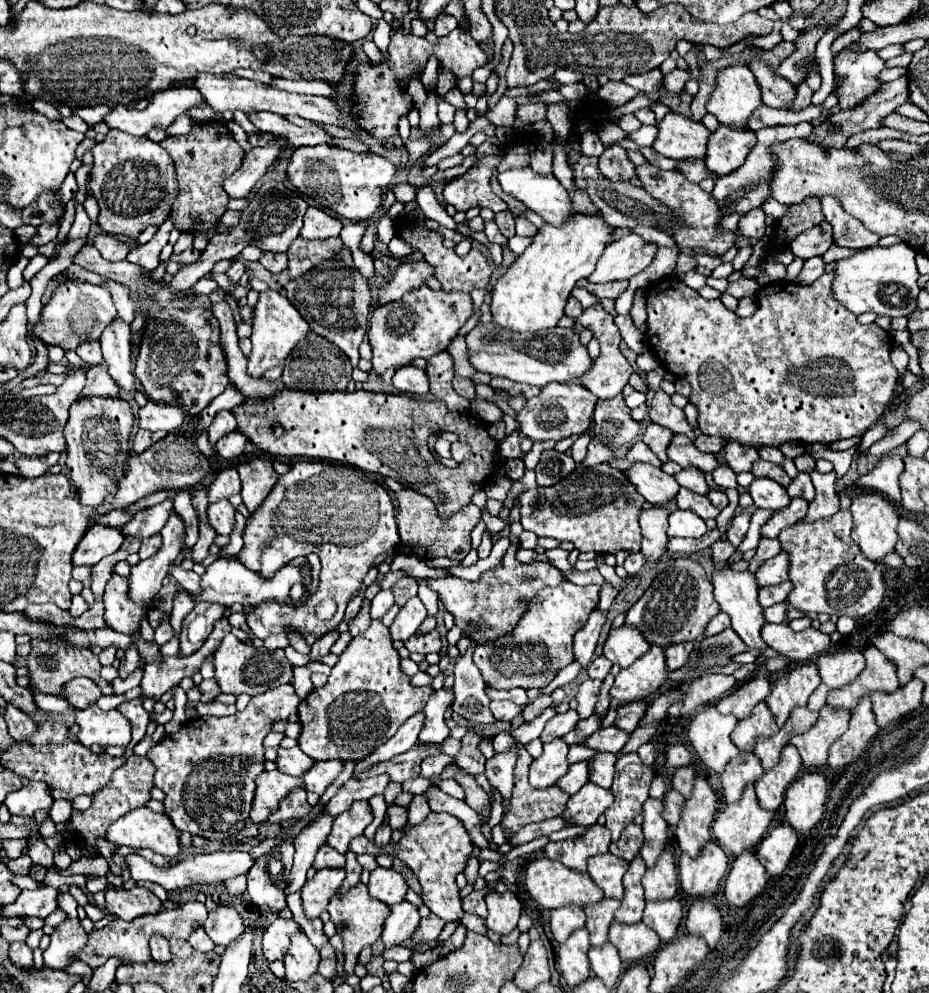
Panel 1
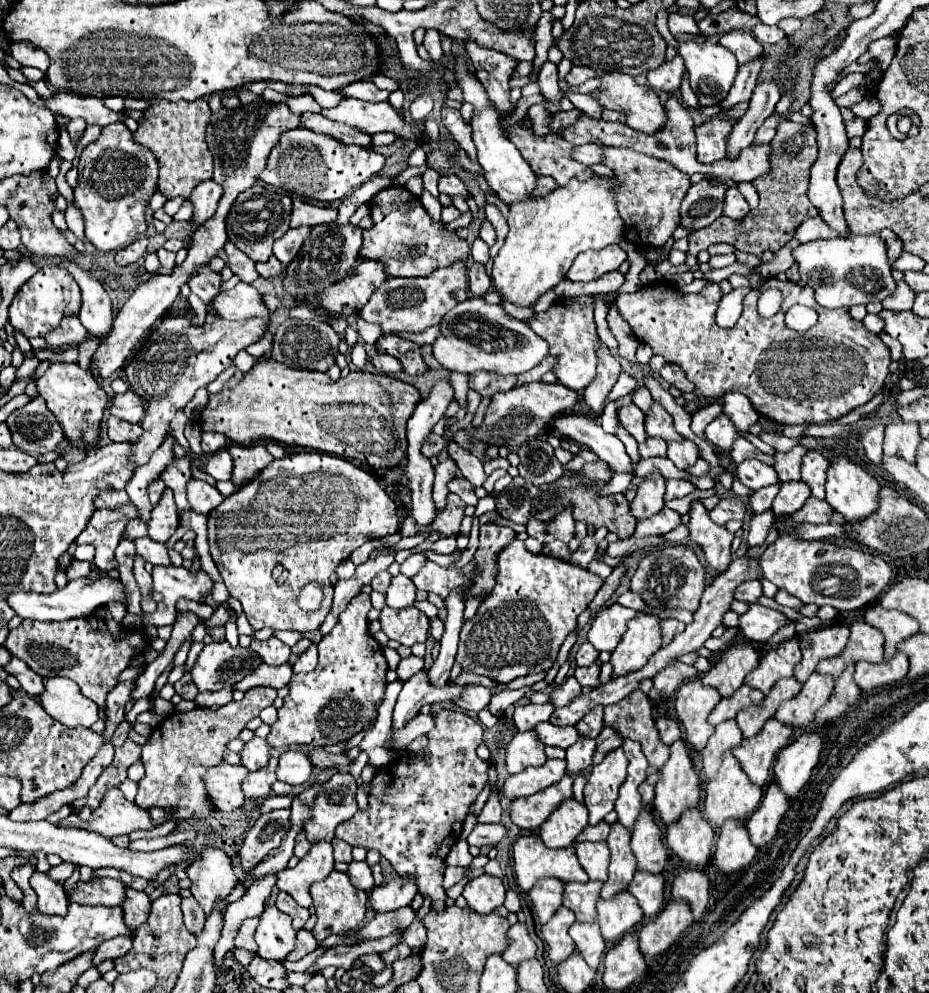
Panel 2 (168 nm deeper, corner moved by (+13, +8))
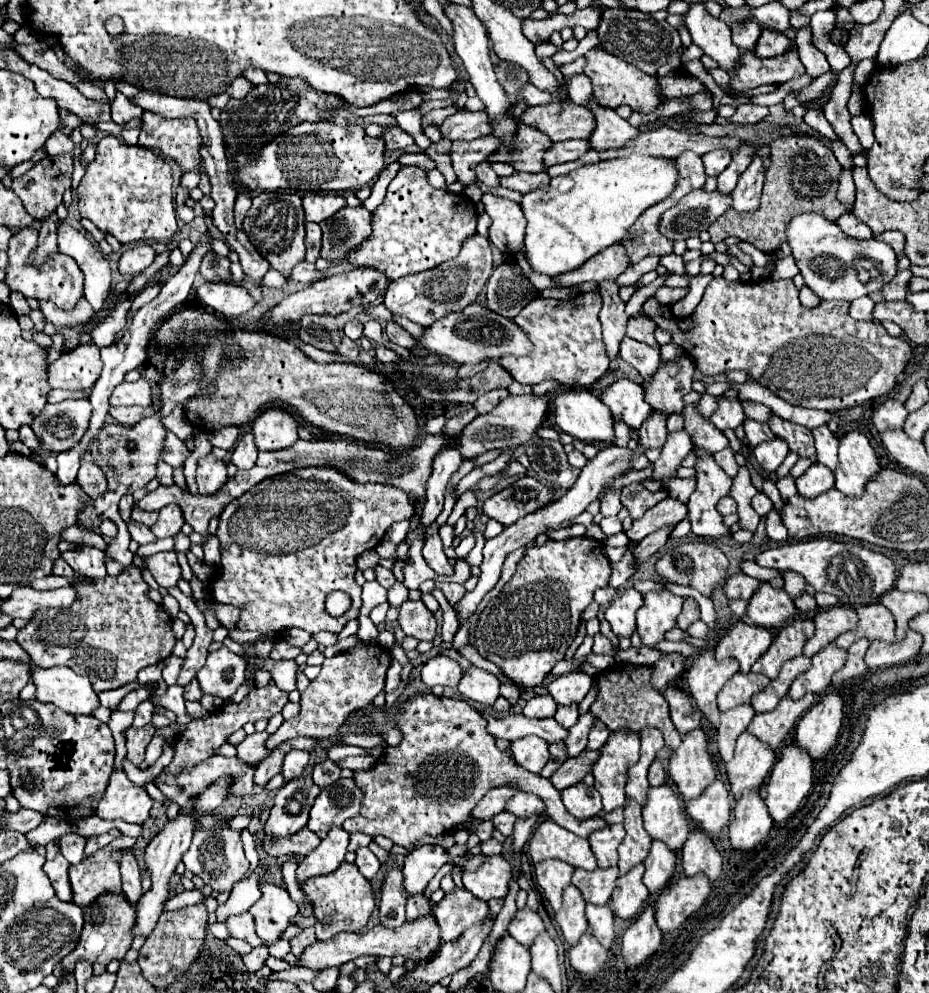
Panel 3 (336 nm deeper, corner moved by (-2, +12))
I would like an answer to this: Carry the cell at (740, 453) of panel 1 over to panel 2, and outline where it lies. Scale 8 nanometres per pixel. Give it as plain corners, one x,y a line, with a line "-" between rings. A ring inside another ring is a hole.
720,414
718,418
714,418
714,420
706,426
704,434
706,434
706,440
708,440
710,444
714,444
716,448
720,448
720,450
724,450
724,452
730,452
734,440
738,438
736,426
732,424
732,420
730,420
726,414

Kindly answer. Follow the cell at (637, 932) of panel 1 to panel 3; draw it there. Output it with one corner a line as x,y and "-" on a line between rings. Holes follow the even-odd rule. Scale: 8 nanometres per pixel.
639,864
627,872
627,876
617,880
611,896
611,906
621,920
635,920
649,902
649,892
643,884
643,870
643,864

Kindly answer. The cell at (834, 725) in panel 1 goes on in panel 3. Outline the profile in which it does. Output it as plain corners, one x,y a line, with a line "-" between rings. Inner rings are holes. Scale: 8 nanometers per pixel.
833,642
827,648
823,648
819,654
815,654
811,662
813,662
811,670
807,670
803,676
795,678
791,684
789,696
793,700
801,700
807,692
811,692
815,696
825,694
831,686
833,674
839,668
843,668
843,664
847,662
847,654
845,654
845,650
837,648

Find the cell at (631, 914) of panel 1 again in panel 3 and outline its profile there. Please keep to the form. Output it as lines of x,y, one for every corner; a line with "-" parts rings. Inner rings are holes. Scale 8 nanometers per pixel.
633,800
627,802
625,806
625,840
619,846
619,874
627,874
635,864
645,862
647,852
651,848
651,836
643,828
643,818
641,818
641,806

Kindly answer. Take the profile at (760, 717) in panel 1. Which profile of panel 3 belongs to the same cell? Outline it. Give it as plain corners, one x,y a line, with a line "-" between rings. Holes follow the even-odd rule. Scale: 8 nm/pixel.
737,672
737,676
731,678
729,684
725,684
725,688
719,692
717,696
717,704
721,712
727,712
727,708
737,708
739,704
749,704
751,696
755,692
761,692
763,688
767,688
771,680
763,674
741,674

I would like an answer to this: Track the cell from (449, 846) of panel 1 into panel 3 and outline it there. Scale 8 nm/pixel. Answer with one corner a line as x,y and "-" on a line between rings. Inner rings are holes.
415,694
401,708
397,708
397,722
399,730
403,732
403,742
397,748
387,748
369,772
355,772
355,782
365,790
365,800
361,812
343,824
343,830
347,830
349,834
361,832
371,838
381,834
391,838
393,844
413,852
415,842
423,836
443,836
455,830
459,824
471,820
471,812
479,804
479,800
491,788
505,784
517,784
521,790
537,794
545,802
549,818
577,836
589,838
591,832
607,826
607,822
599,816
589,820
577,820
569,812
565,812
565,806
561,804
561,792
551,784
551,780
519,768
505,752
501,752
495,746
495,738
487,732
487,720
465,700
437,698
433,694

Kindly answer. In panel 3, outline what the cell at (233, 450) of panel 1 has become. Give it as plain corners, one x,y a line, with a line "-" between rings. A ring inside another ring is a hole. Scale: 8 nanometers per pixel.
221,428
221,430
217,430
217,432
213,432
211,436
209,436
209,440
211,440
211,444
213,446
217,446
217,448
223,448
223,450
231,450
235,444
237,444
237,440
239,440
239,428

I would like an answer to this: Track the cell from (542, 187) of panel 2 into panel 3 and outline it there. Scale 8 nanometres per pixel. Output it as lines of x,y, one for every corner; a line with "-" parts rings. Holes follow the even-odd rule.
515,172
507,178
501,178
501,186
517,190
521,194
539,190
551,182
551,176
547,172
537,172
537,174
525,174
525,172

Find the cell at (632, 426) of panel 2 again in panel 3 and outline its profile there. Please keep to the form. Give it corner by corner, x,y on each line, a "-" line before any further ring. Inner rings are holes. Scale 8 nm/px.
617,380
599,398
611,408
613,418
623,418
629,428
639,428
653,412
645,402
643,386
631,380

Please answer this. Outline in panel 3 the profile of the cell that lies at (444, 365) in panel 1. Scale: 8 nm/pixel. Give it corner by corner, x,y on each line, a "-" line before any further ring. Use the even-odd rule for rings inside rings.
395,322
385,324
385,334
387,334
387,338
389,338
393,344
397,344
397,346
401,346
401,348
407,348
407,350
417,348
415,338
413,338
407,330
403,330
399,324
395,324

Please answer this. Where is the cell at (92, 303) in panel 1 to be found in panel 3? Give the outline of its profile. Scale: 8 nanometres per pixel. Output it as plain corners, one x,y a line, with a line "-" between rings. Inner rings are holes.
23,228
17,234
13,234
9,242
9,268
7,268
7,278
5,282
9,284
11,290
21,292
27,298
35,300
49,300
61,310
73,310
79,298
83,298
83,272
79,270
77,262
65,254
53,254
41,268
29,266
27,256
36,248
38,231
35,228

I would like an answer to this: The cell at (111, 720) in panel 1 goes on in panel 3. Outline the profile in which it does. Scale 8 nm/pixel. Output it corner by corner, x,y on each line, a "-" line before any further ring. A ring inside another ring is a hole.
55,666
55,668
35,668
31,672
31,678
37,686
35,698
39,702
53,702
57,708
61,708
67,714
93,714
93,710
99,708
99,698
91,688
91,682
85,676
75,674
71,668

